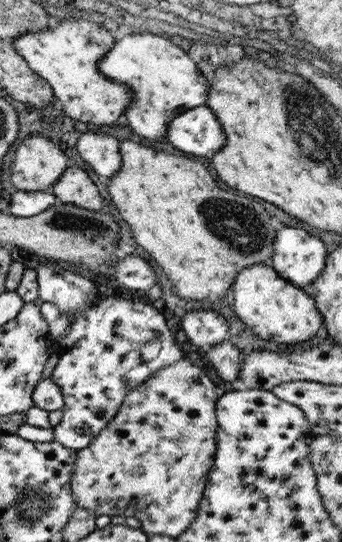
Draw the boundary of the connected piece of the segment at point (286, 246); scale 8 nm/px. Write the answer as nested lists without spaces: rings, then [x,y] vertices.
[[[281,226],[273,239],[269,262],[281,278],[310,291],[314,279],[324,267],[326,254],[319,236],[303,228]]]

